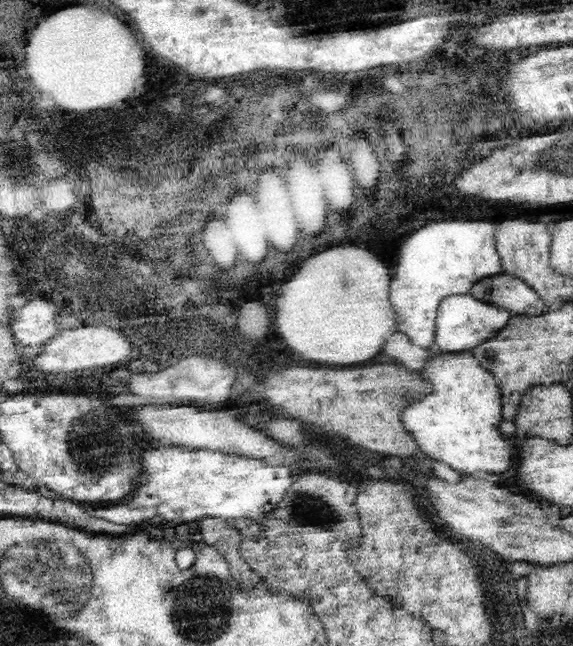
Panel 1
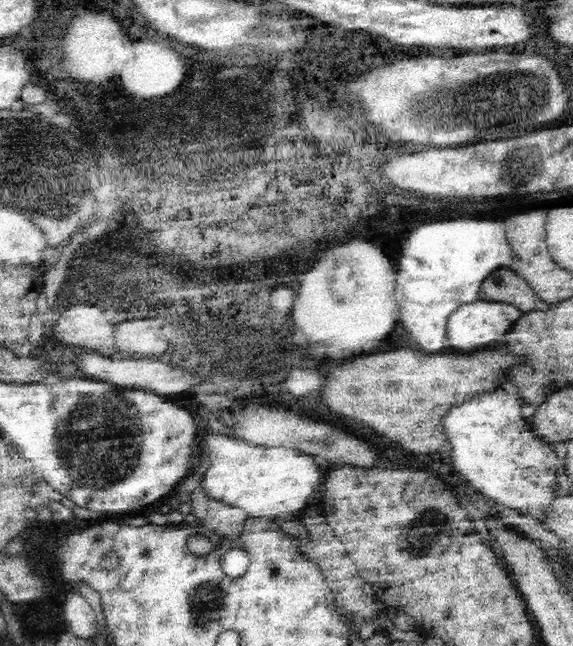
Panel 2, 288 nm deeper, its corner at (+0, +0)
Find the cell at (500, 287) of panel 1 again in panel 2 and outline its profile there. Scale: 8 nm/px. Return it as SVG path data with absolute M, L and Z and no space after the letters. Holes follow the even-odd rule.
M502 268L502 270L492 272L492 276L488 276L480 288L480 300L512 304L520 308L524 314L534 312L534 310L546 312L552 308L512 268Z

